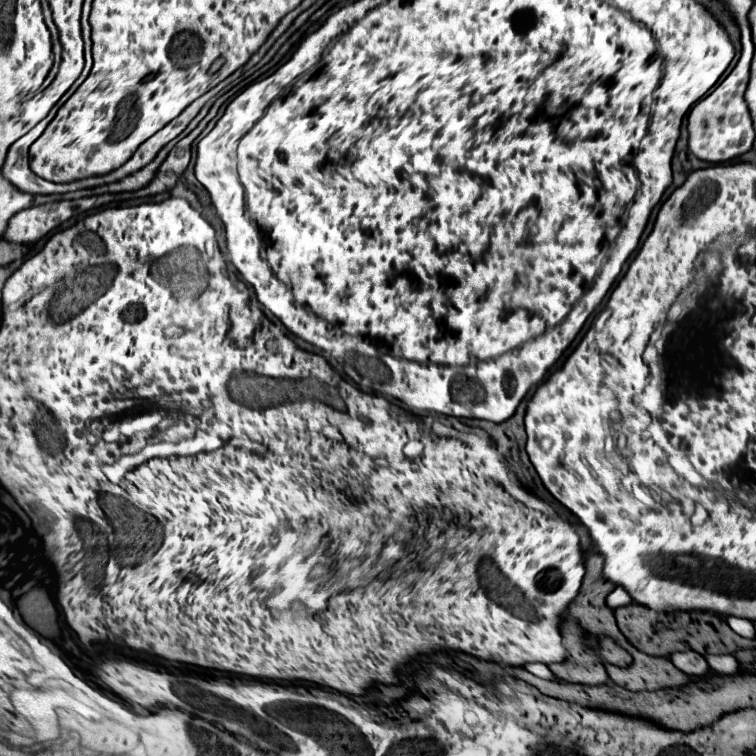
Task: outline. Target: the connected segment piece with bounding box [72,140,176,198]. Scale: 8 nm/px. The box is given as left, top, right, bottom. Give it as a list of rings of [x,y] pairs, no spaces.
[[[174,140],[174,142],[170,142],[170,144],[166,144],[166,146],[160,150],[160,154],[158,154],[150,164],[146,164],[144,168],[140,168],[140,170],[136,170],[136,172],[128,174],[128,178],[122,178],[122,180],[118,180],[118,182],[104,184],[104,186],[98,186],[98,188],[76,190],[72,198],[76,198],[76,196],[92,196],[92,194],[96,194],[96,192],[104,194],[104,192],[126,192],[126,190],[138,190],[138,188],[142,188],[144,184],[148,184],[148,182],[152,180],[152,176],[154,176],[156,168],[164,162],[164,158],[168,156],[168,152],[170,152],[170,148],[172,148],[174,144],[176,144],[176,140]]]

